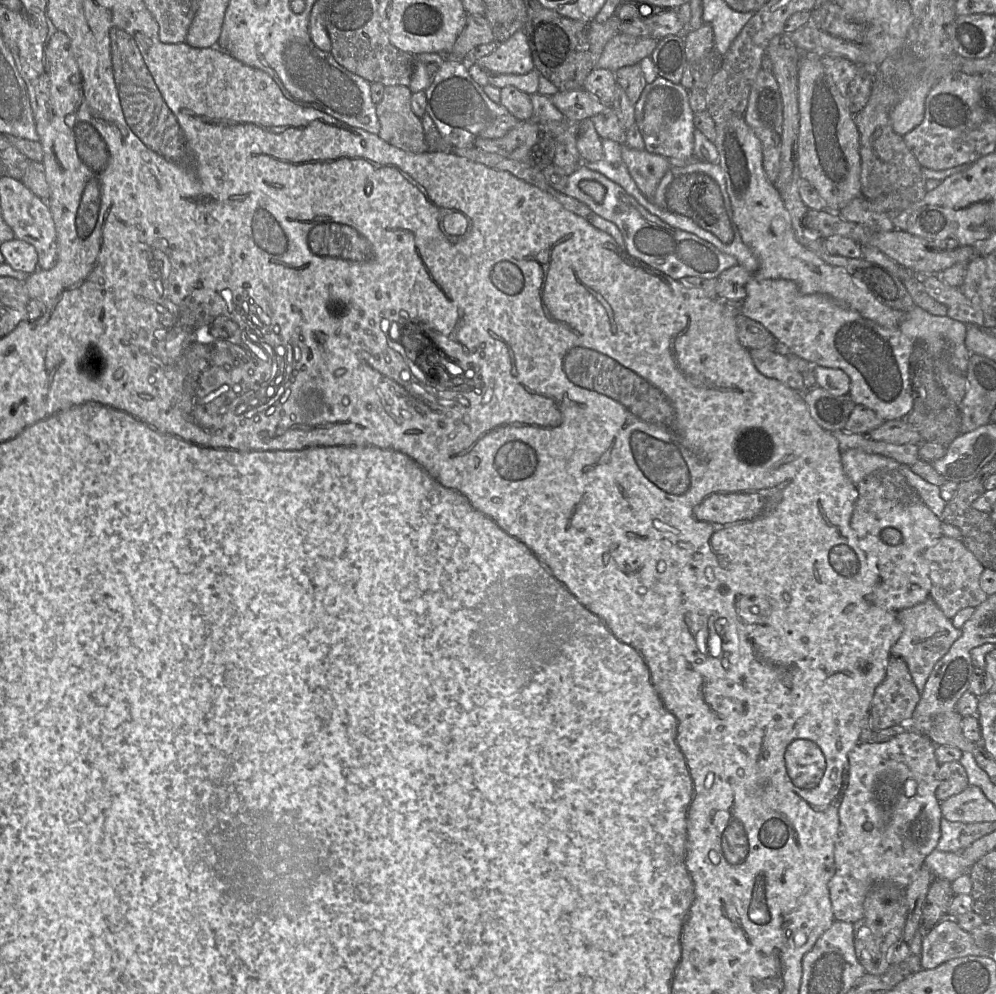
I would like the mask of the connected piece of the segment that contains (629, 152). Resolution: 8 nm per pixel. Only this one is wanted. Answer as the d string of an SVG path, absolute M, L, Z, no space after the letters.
M623 144L621 147L621 154L622 160L624 161L627 170L634 182L636 183L638 189L650 201L652 201L656 188L664 175L669 170L679 168L672 166L670 160L667 157L650 153L645 149L636 150L629 148L628 146Z

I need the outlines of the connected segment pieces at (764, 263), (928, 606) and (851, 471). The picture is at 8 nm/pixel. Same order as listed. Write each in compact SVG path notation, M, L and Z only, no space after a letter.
M733 116L722 123L716 124L716 130L717 137L714 144L719 154L718 164L725 176L726 188L733 210L733 222L740 233L743 243L752 250L759 261L759 268L754 274L764 279L791 280L805 294L819 293L828 295L836 302L858 312L863 318L869 319L878 325L888 328L899 328L905 312L882 304L845 269L826 263L797 240L790 216L784 206L780 193L775 184L769 181L764 171L761 141L745 122L744 117Z
M930 597L922 603L898 611L897 619L903 625L903 632L891 647L891 657L901 657L905 660L913 682L922 694L934 665L949 651L961 636L962 630L953 626L951 619L944 615Z
M860 449L843 451L841 461L846 476L856 485L873 473L898 471L900 466L892 458L866 453Z

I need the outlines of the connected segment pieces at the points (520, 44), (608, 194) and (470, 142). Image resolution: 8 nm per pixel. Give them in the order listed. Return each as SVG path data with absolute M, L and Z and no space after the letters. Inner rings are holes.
M519 30L507 41L498 43L491 54L478 59L474 64L489 74L525 75L535 69L524 30Z
M583 163L568 176L564 194L586 204L596 215L614 223L623 236L626 251L632 257L675 280L684 277L717 279L726 269L739 265L735 257L721 252L711 243L695 234L672 227L651 214L621 186ZM586 180L599 182L604 187L605 196L601 203L593 201L580 189L580 182Z
M422 53L415 56L415 60L424 64L435 64L438 66L438 70L435 72L431 85L424 91L426 96L426 114L431 118L433 124L435 125L437 131L439 132L442 139L448 143L452 147L474 147L475 140L479 138L483 139L498 139L503 137L508 131L510 131L513 127L515 127L518 121L510 112L503 106L501 103L493 102L484 92L483 87L476 83L473 78L470 76L467 67L467 61L453 60L447 59L445 55L437 54L437 53Z

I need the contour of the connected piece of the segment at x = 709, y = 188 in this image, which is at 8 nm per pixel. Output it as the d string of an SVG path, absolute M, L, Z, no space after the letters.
M696 172L674 177L667 187L665 200L665 209L692 219L699 227L714 234L724 243L733 241L734 231L724 206L720 187L710 176Z

